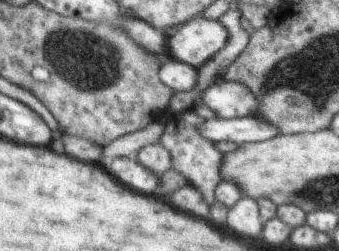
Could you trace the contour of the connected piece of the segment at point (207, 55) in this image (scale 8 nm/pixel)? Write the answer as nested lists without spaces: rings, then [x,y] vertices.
[[[198,16],[169,32],[168,52],[171,58],[198,69],[228,43],[230,32],[219,19]]]

